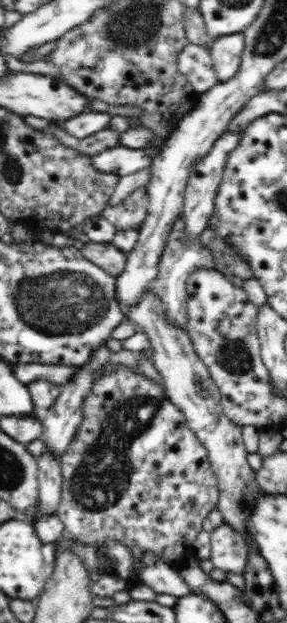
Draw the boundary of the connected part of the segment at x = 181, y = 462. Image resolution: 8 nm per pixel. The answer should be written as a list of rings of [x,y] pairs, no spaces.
[[[116,363],[112,371],[98,377],[89,391],[89,397],[83,399],[84,409],[81,416],[81,423],[76,431],[75,437],[68,443],[67,449],[60,457],[62,469],[62,494],[60,502],[56,508],[56,514],[64,523],[65,533],[77,542],[95,545],[103,545],[105,541],[116,541],[129,548],[133,561],[131,561],[131,579],[135,585],[142,584],[140,575],[145,569],[145,555],[152,554],[152,557],[160,558],[160,561],[167,562],[169,566],[178,568],[192,557],[192,543],[197,539],[199,532],[203,530],[203,518],[208,513],[218,507],[218,481],[213,471],[207,448],[203,446],[201,440],[190,428],[190,424],[185,419],[182,411],[177,409],[173,401],[167,399],[163,385],[147,379],[145,375],[129,369],[125,365]]]

